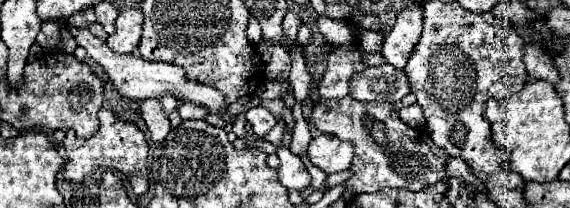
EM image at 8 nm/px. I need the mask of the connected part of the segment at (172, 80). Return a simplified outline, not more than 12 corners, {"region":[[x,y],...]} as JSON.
{"region":[[88,29],[72,37],[130,99],[172,93],[224,111],[224,95],[172,63],[120,55]]}

